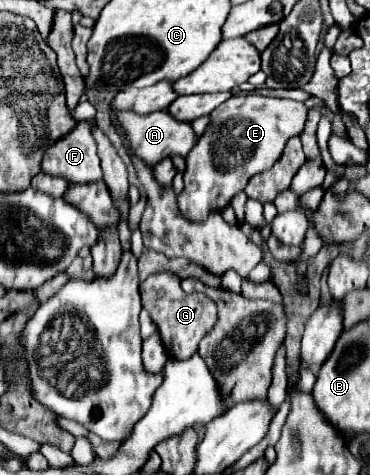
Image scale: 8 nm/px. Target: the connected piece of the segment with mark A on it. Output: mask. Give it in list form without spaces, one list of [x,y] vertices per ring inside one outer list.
[[[122,111],[118,113],[118,123],[124,131],[124,139],[132,151],[134,157],[138,157],[146,167],[154,167],[158,161],[172,157],[172,155],[186,155],[186,151],[190,151],[196,143],[196,135],[190,127],[190,123],[182,123],[176,121],[168,115],[168,111],[156,111],[150,115],[136,115],[132,111]]]

